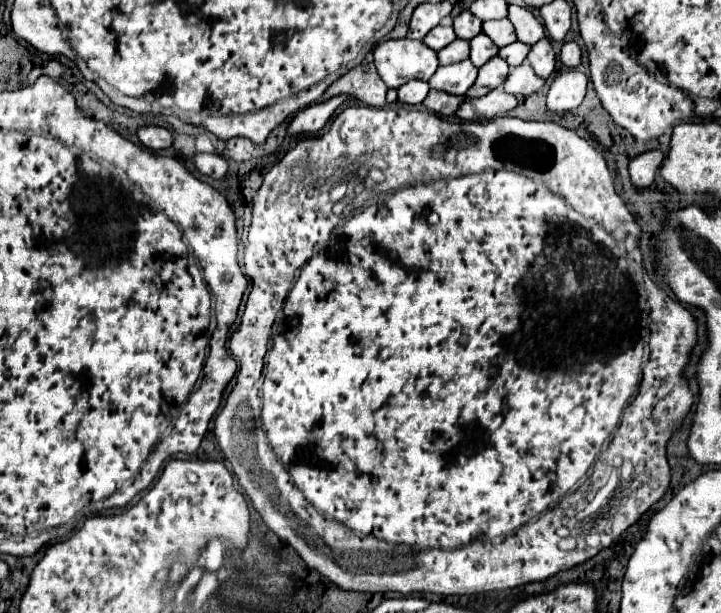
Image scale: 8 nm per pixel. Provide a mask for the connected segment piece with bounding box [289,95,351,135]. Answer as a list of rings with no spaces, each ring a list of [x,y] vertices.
[[[335,95],[329,101],[315,103],[295,115],[295,119],[289,125],[289,135],[293,133],[315,133],[323,129],[323,125],[329,121],[329,117],[335,113],[337,107],[341,107],[345,101],[349,101],[349,95]]]

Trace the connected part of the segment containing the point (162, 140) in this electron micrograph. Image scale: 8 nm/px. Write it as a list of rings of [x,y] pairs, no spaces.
[[[143,127],[143,129],[139,129],[137,135],[139,135],[141,143],[153,151],[169,149],[173,145],[173,135],[163,127]]]

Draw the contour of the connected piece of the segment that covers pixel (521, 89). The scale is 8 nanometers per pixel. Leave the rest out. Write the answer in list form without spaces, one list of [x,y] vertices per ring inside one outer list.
[[[527,61],[523,65],[511,69],[507,81],[503,83],[505,91],[511,95],[531,95],[531,93],[539,91],[543,85],[545,85],[545,79],[535,75],[533,67]]]

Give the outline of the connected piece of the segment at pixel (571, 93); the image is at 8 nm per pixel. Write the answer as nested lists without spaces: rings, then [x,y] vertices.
[[[563,71],[551,83],[547,93],[547,107],[553,113],[565,113],[581,105],[587,89],[587,75],[581,71]]]

